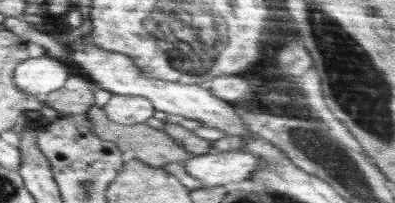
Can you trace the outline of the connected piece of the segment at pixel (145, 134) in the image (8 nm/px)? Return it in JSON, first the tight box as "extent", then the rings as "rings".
{"extent":[87,104,194,168],"rings":[[[97,104],[91,106],[88,112],[87,125],[90,125],[91,132],[94,132],[95,136],[102,138],[103,140],[109,140],[117,145],[117,148],[123,153],[131,150],[135,154],[135,159],[153,166],[155,168],[162,167],[164,164],[170,162],[183,163],[188,158],[194,155],[187,152],[182,146],[179,146],[172,136],[169,136],[164,130],[155,129],[147,123],[133,124],[131,126],[123,126],[117,124],[107,118],[105,111],[99,108]]]}

